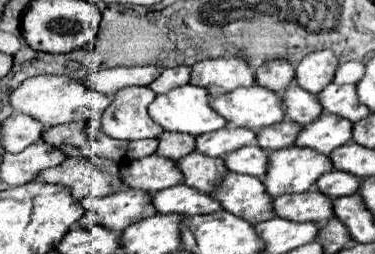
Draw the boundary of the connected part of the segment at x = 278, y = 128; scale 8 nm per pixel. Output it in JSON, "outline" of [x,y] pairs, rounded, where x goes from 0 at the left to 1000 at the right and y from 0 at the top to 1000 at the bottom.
{"outline":[[[755,472],[744,488],[728,488],[723,504],[701,504],[685,520],[685,551],[691,575],[728,598],[728,591],[749,591],[749,583],[771,583],[787,567],[787,535],[797,535],[797,520],[808,512],[803,488],[787,488],[776,472]]]}

